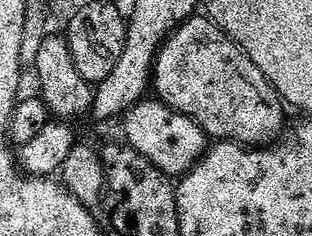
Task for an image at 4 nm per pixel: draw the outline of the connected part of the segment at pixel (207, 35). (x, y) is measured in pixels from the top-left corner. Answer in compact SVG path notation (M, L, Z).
M190 17L182 24L183 27L161 44L157 58L152 68L152 91L159 95L161 102L172 111L179 111L187 120L199 123L214 141L229 141L241 143L248 147L269 145L283 134L282 107L280 98L274 86L256 69L256 65L246 55L246 52L227 37L226 32L209 17Z

